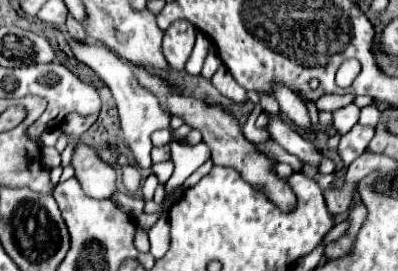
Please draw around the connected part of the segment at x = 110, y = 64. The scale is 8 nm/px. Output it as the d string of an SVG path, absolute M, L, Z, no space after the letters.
M71 41L71 47L73 47L73 53L75 57L89 65L99 77L101 81L111 89L113 93L113 99L117 103L117 109L119 109L119 121L121 121L121 129L123 129L123 137L127 141L127 147L137 163L137 167L141 169L149 169L152 167L152 160L149 157L151 153L151 133L157 131L157 129L169 129L169 115L165 115L165 111L161 109L161 103L149 95L149 91L145 91L137 79L133 79L133 73L129 73L129 67L117 59L113 53L109 53L109 49L97 45L97 43L77 43L77 41Z

